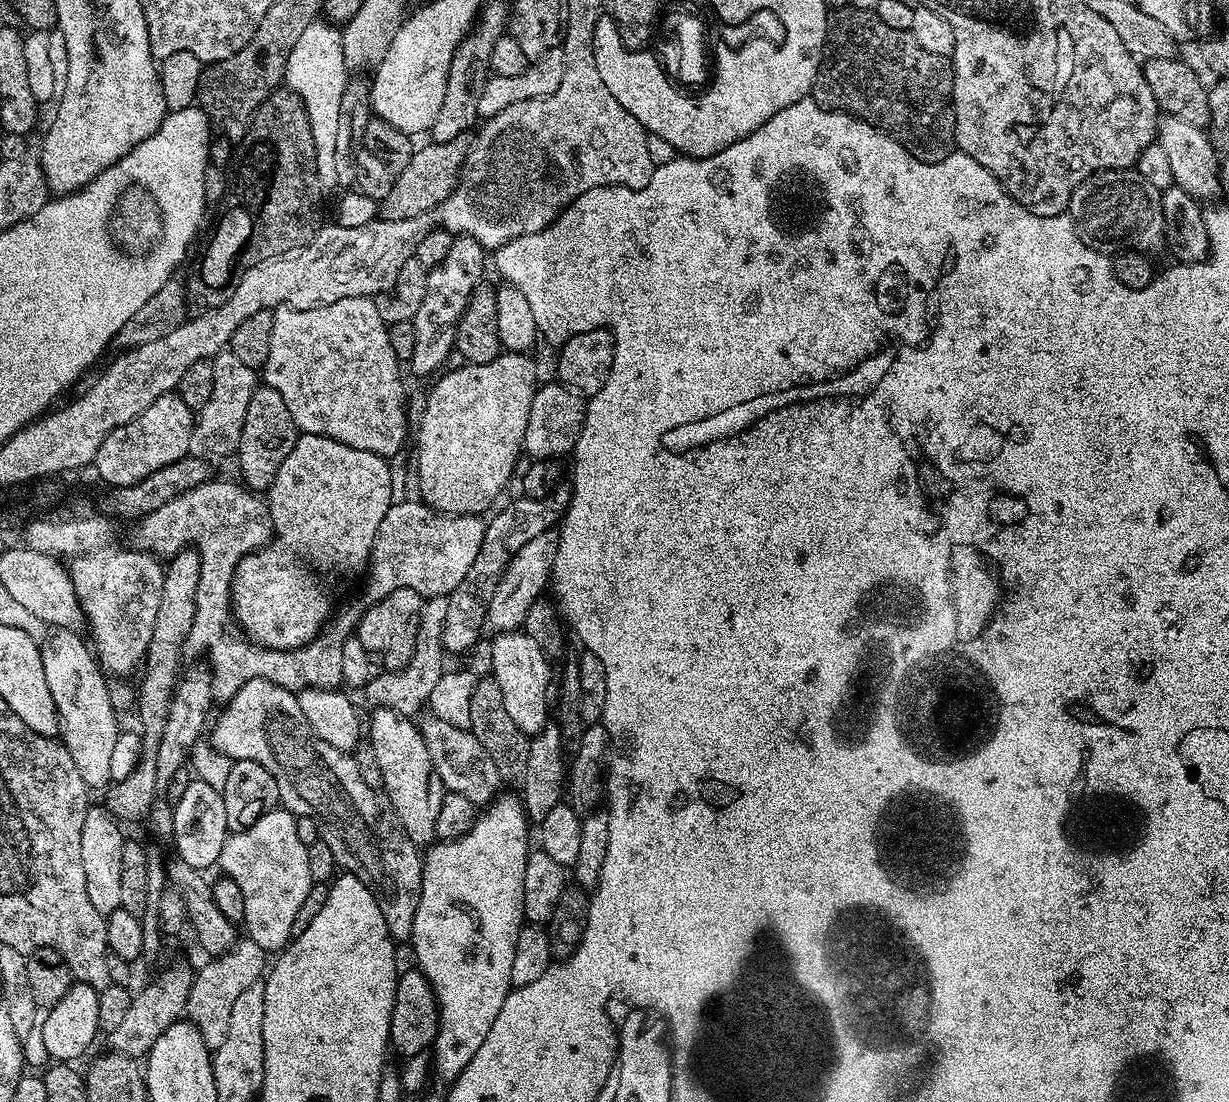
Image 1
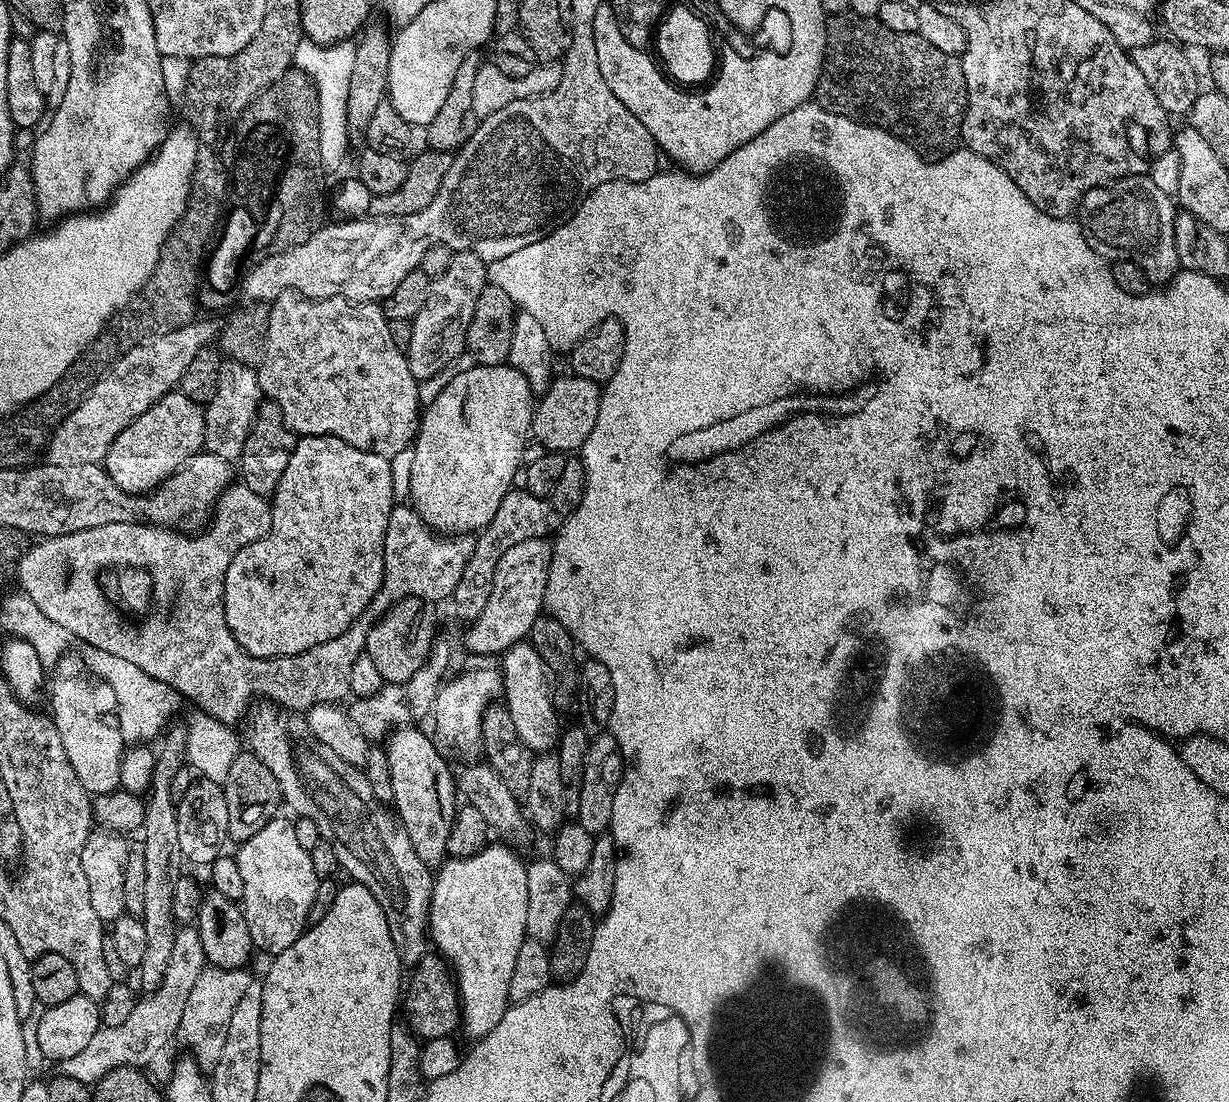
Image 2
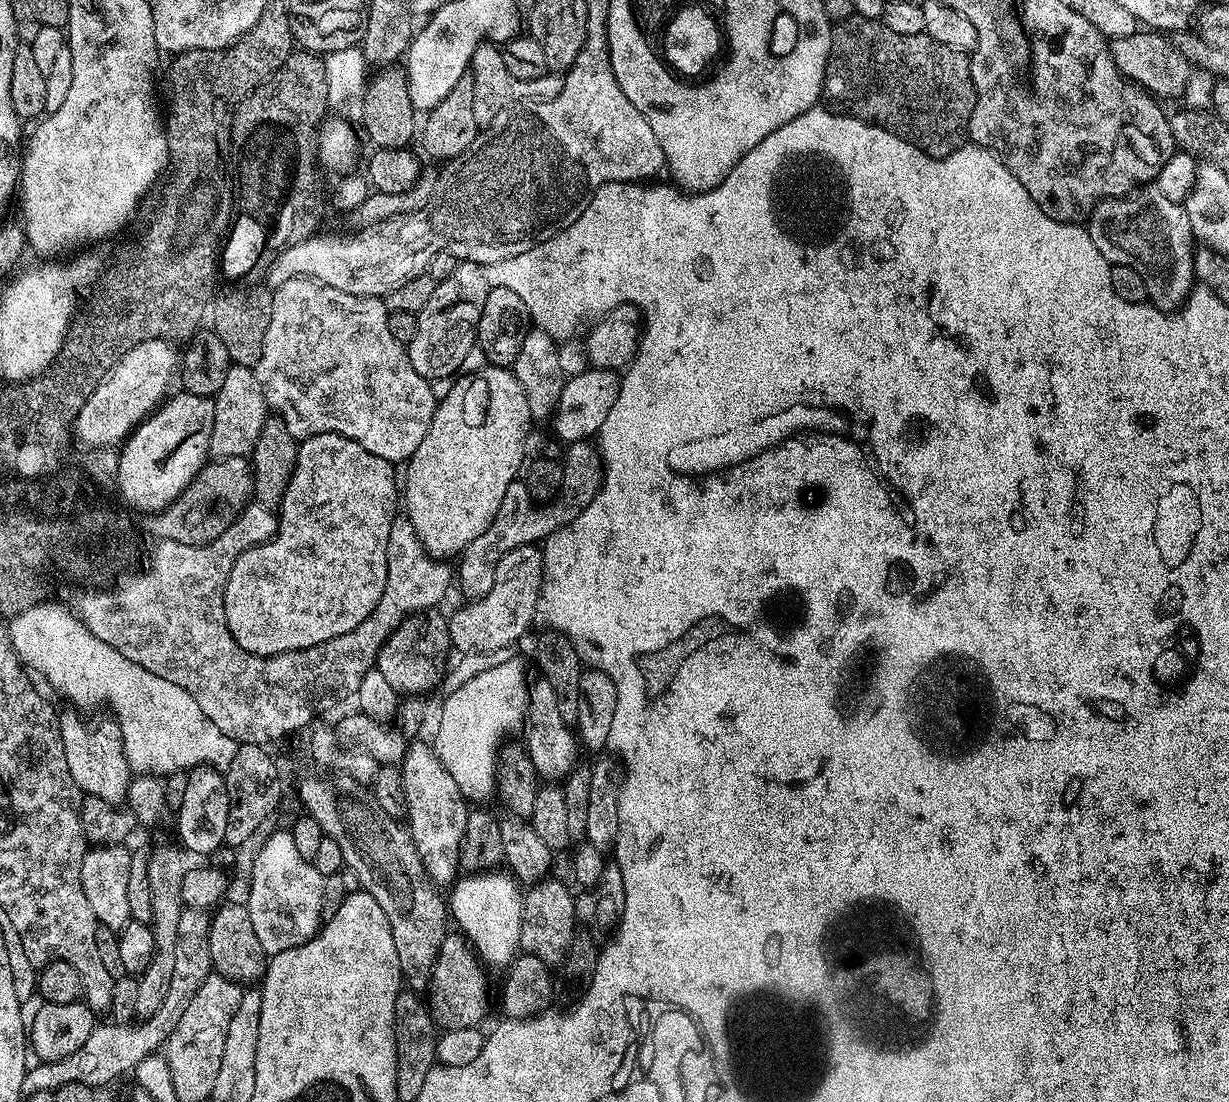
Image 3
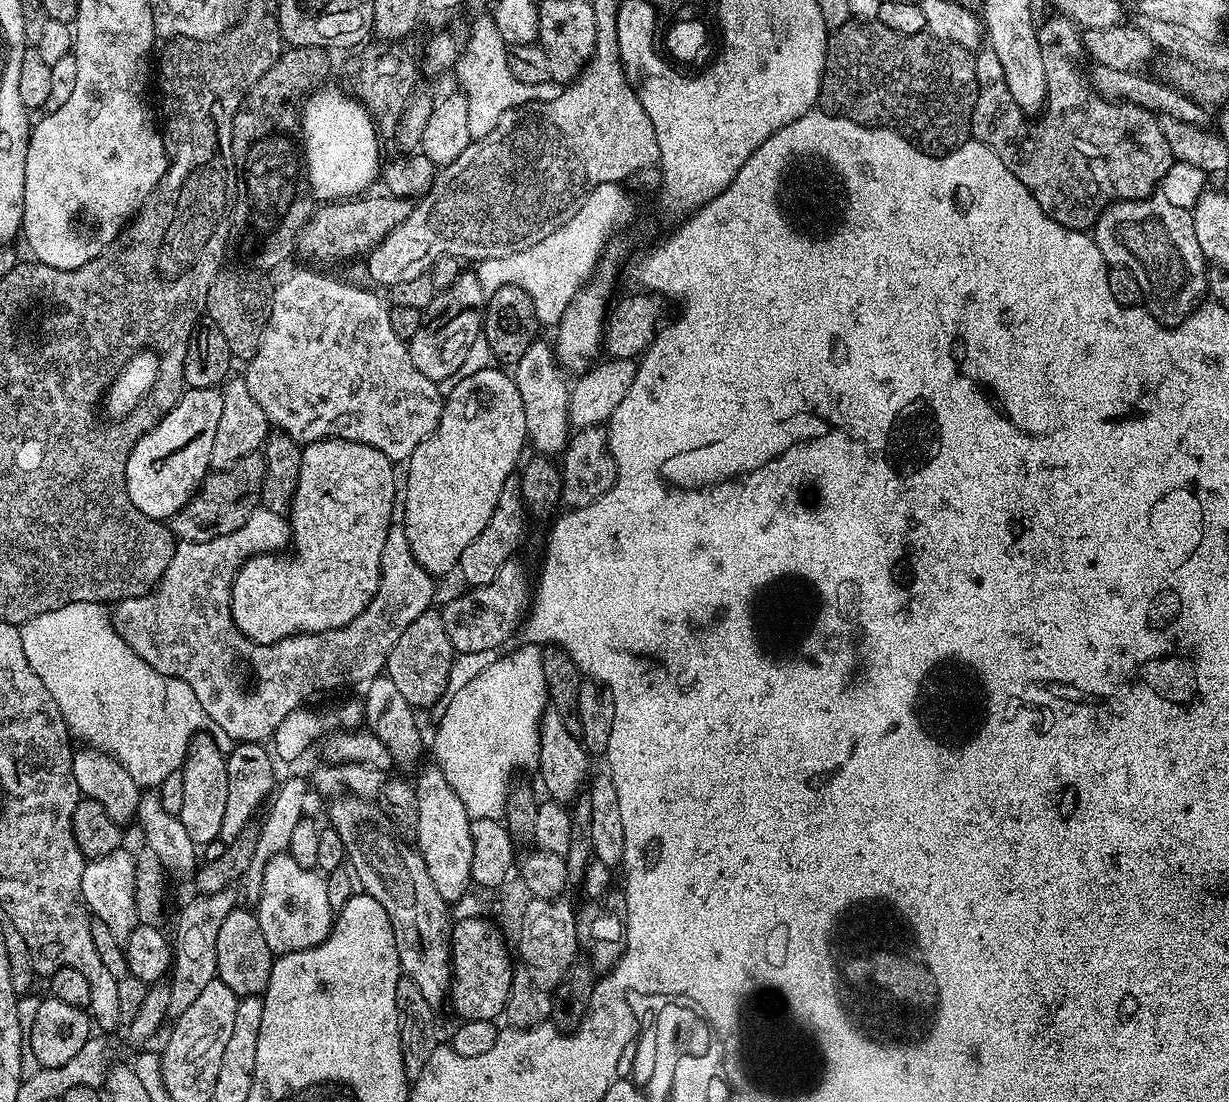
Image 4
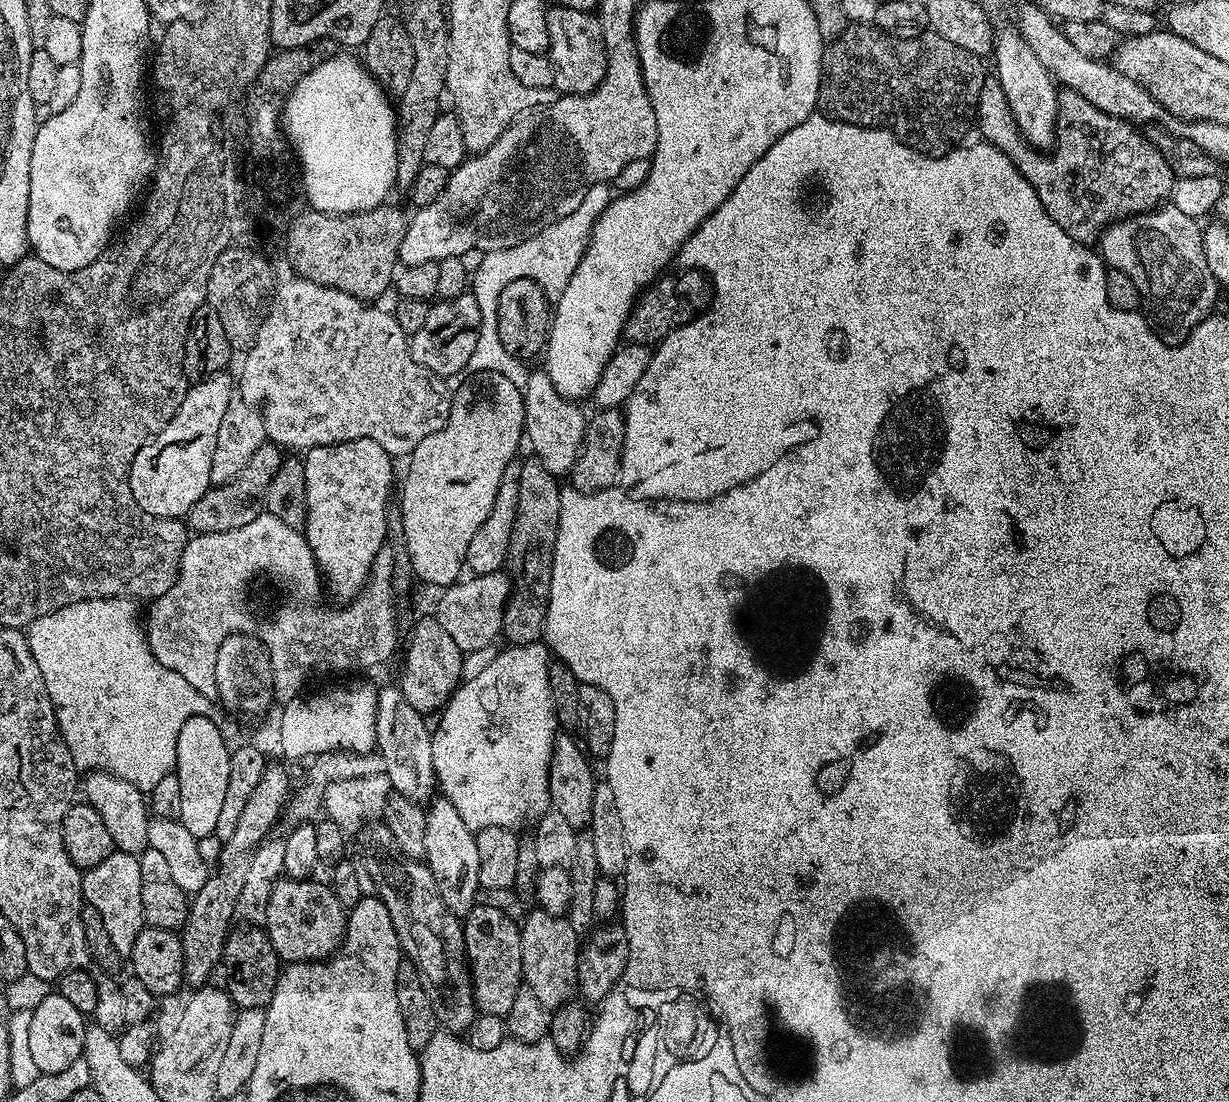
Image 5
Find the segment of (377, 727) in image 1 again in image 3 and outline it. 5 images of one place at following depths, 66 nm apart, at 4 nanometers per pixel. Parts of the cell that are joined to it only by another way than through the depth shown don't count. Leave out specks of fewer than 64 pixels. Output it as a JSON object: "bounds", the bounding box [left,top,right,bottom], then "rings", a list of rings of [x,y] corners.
{"bounds":[398,743,470,885],"rings":[[[409,743],[398,767],[408,807],[406,827],[412,836],[414,850],[418,850],[418,858],[422,858],[422,866],[433,884],[451,885],[461,871],[460,840],[464,836],[466,818],[470,811],[469,801],[458,790],[458,782],[454,782],[454,778],[450,778],[442,766],[431,743]]]}

